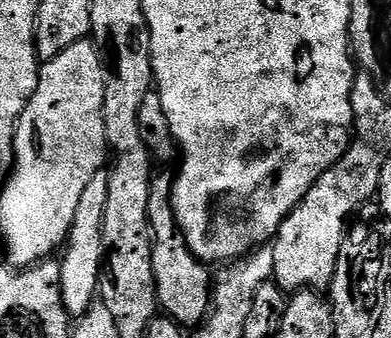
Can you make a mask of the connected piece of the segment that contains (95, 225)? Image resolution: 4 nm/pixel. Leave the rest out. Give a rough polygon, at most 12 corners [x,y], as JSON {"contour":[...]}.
{"contour":[[108,171],[89,184],[61,257],[72,319],[96,301]]}

